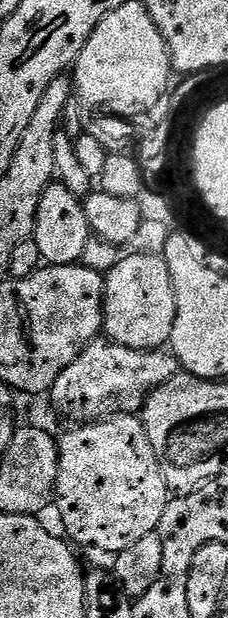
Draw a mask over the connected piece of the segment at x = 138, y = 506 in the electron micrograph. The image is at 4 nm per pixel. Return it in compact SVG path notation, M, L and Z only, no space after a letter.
M112 414L70 429L74 430L58 438L58 475L54 489L56 510L58 506L62 526L66 529L65 537L71 543L79 542L82 546L116 556L124 552L124 548L132 548L136 540L157 531L168 501L163 463L148 440L141 417L134 414Z

